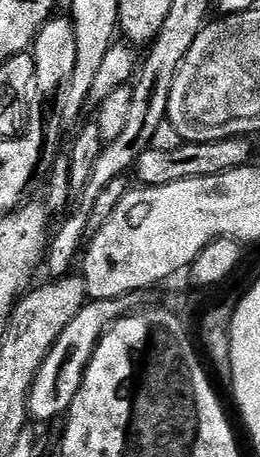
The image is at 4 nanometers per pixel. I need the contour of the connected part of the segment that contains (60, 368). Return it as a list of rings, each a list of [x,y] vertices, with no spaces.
[[[124,295],[122,299],[89,299],[83,305],[83,309],[79,309],[79,313],[75,313],[75,317],[68,323],[67,329],[63,329],[63,333],[59,333],[59,341],[55,341],[51,353],[47,353],[33,382],[33,388],[29,394],[29,414],[34,420],[57,418],[60,420],[68,412],[69,406],[75,401],[75,397],[83,385],[87,365],[91,361],[99,341],[114,323],[119,322],[134,310],[133,302],[135,299],[131,295]]]

